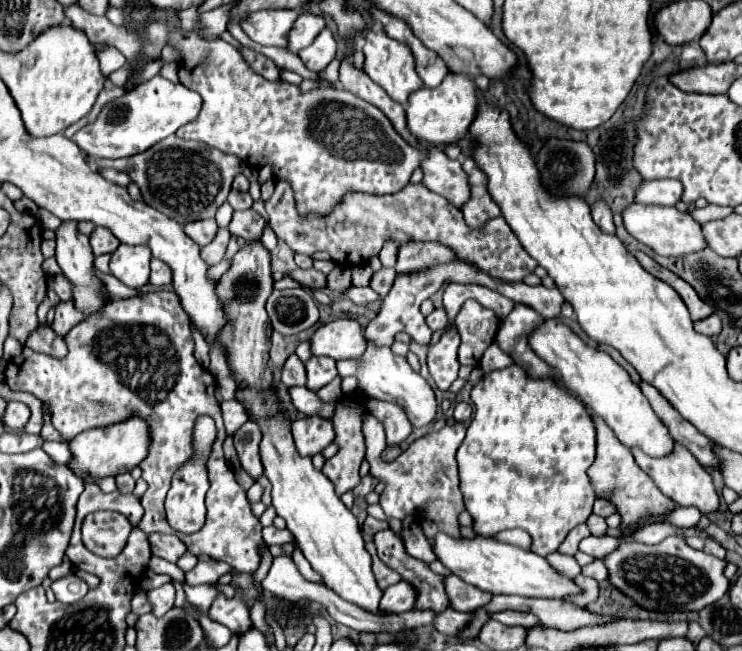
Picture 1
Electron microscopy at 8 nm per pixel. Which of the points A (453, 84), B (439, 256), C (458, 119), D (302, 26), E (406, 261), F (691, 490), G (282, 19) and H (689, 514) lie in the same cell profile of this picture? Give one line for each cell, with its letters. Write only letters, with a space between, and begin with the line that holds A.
A C
B E
D
F
G
H

